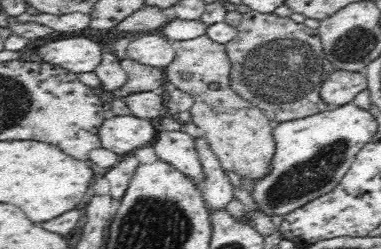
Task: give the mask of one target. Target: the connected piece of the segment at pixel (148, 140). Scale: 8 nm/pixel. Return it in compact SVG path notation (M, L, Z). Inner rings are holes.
M133 114L107 116L98 129L102 147L124 156L151 144L156 133L150 120L135 117Z

